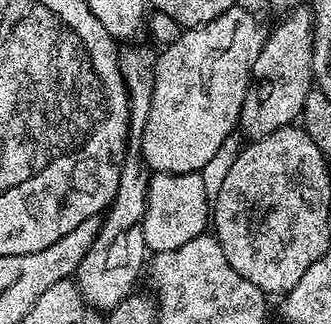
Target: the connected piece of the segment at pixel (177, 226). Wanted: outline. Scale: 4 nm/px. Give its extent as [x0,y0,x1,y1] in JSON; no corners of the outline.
[140,172,211,254]

